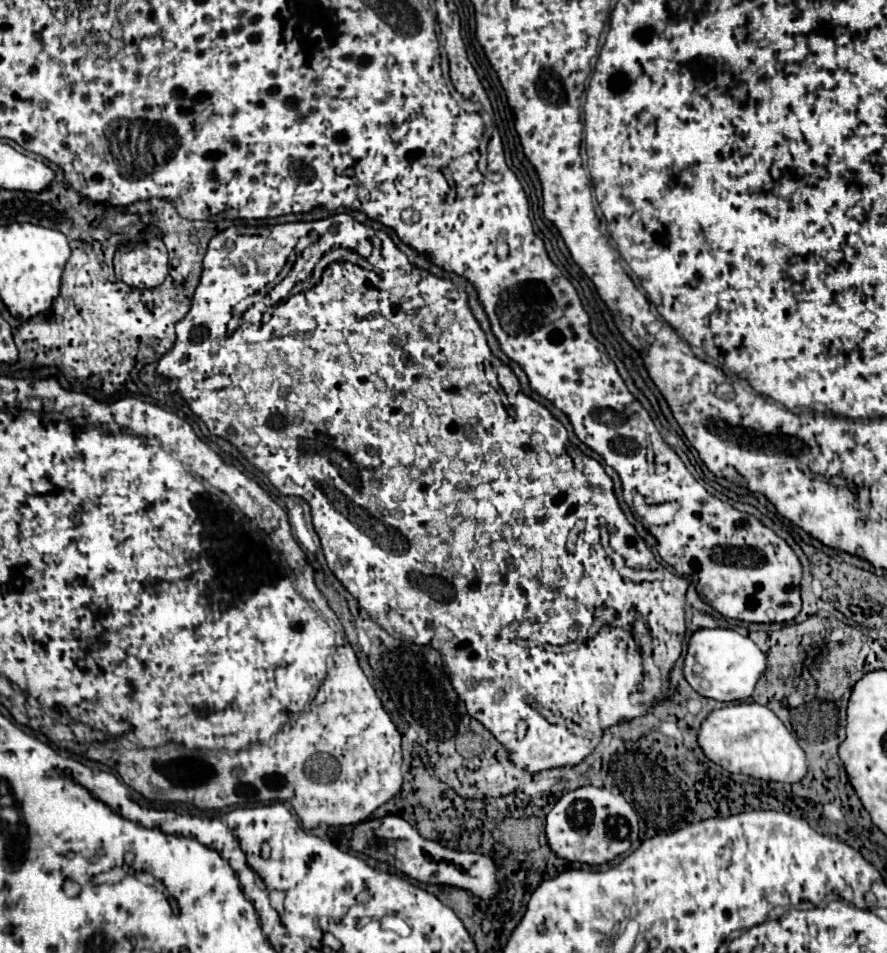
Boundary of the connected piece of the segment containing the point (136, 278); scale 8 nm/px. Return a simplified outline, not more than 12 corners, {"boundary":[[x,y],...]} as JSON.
{"boundary":[[160,238],[120,246],[116,276],[128,286],[162,284],[168,252]]}

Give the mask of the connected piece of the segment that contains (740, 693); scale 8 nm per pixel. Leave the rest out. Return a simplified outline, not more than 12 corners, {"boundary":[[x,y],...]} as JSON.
{"boundary":[[696,630],[684,678],[704,698],[746,700],[766,670],[750,640]]}

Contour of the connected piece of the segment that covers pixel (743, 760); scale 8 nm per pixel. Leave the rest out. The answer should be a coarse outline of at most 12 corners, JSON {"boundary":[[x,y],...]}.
{"boundary":[[712,710],[698,746],[734,774],[798,782],[802,748],[776,714]]}

